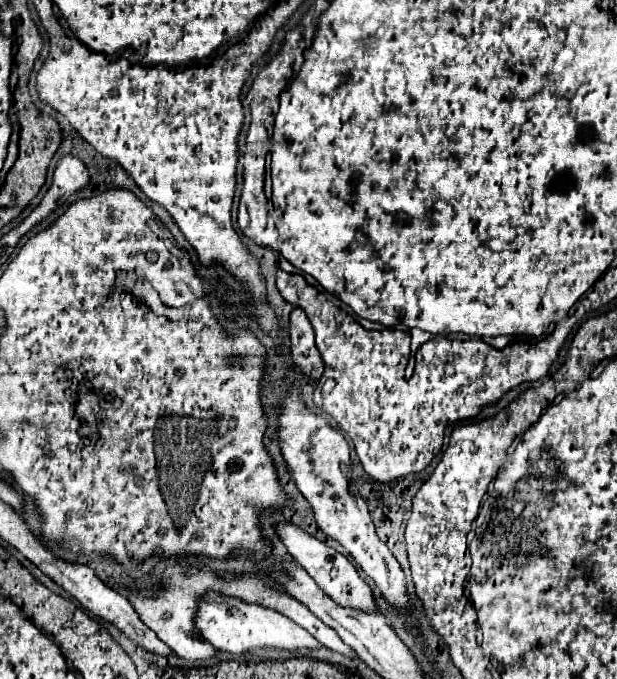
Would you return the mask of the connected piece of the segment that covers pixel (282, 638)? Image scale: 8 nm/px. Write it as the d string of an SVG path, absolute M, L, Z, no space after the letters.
M205 594L199 598L199 612L197 612L197 628L199 634L211 642L215 648L231 652L235 656L245 656L257 648L279 648L279 650L321 650L323 646L307 634L301 626L293 620L285 618L275 610L267 610L257 604L247 604L237 598L221 596L221 594Z

